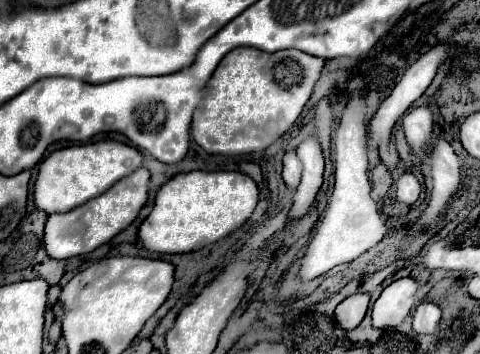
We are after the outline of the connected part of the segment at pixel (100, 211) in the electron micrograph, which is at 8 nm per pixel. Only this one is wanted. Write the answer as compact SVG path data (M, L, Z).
M141 167L135 173L131 173L129 177L123 177L121 181L117 181L103 195L99 195L67 213L49 215L49 219L45 223L45 235L43 235L47 255L53 259L69 259L75 255L91 253L99 245L109 243L117 233L127 229L137 219L141 207L147 203L149 177L151 177L151 173L145 167Z

